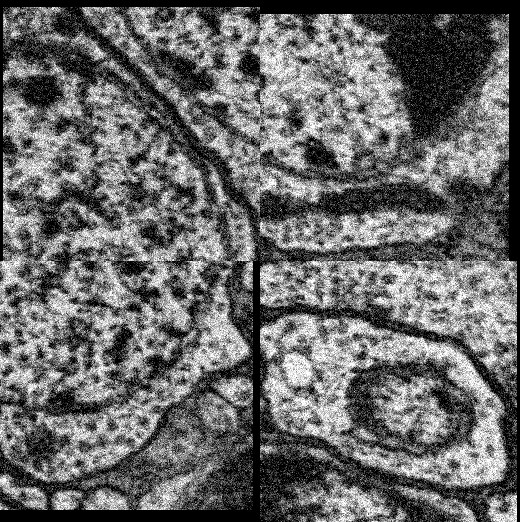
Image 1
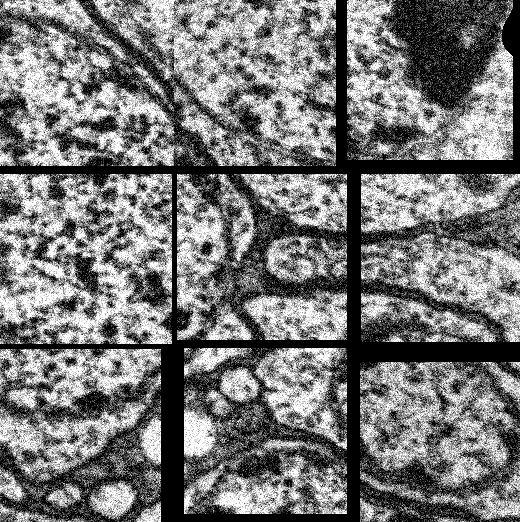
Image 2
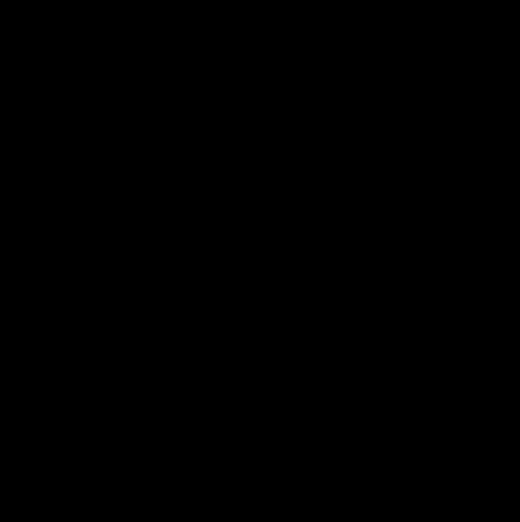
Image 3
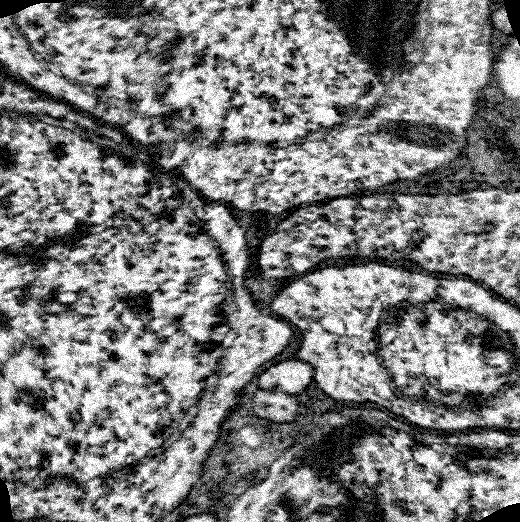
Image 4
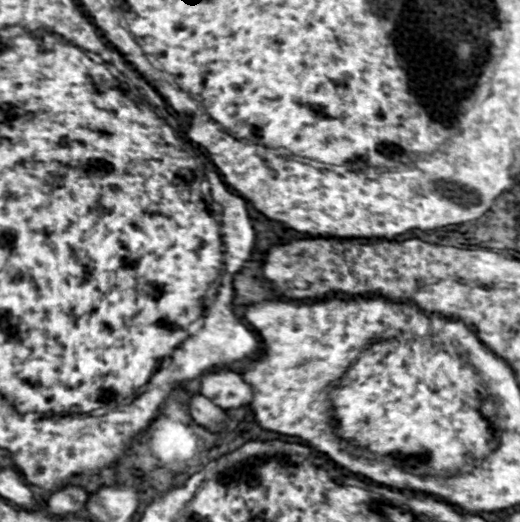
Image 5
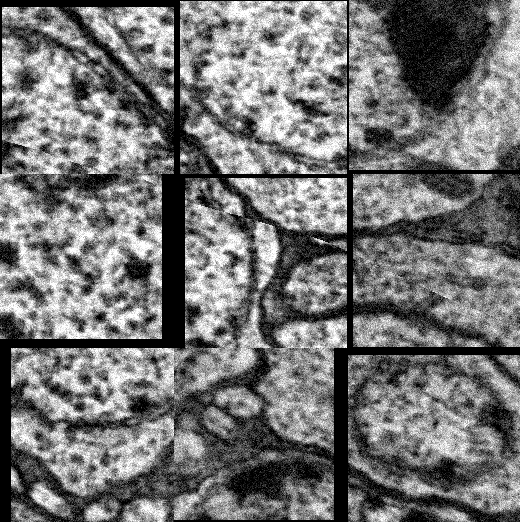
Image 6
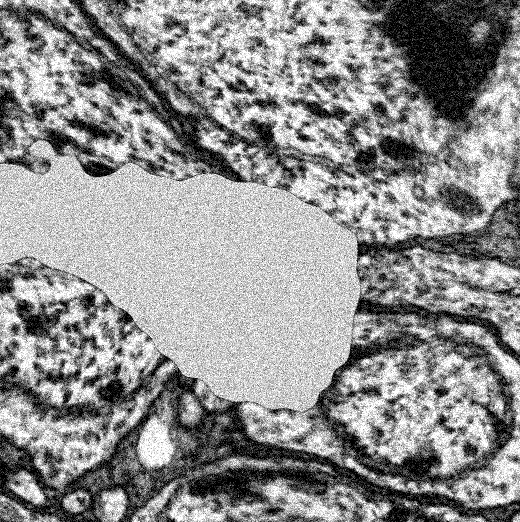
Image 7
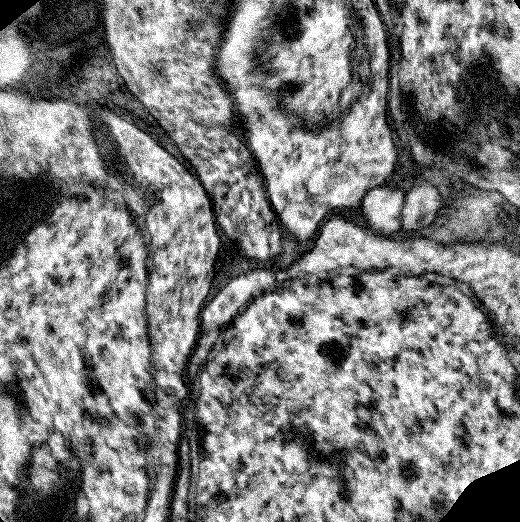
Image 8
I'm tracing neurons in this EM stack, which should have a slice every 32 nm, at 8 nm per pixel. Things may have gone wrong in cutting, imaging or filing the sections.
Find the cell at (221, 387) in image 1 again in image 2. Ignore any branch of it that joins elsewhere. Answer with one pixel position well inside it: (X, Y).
(242, 387)

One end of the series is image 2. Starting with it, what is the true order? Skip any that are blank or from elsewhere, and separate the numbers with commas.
2, 7, 5, 6, 4, 8, 1

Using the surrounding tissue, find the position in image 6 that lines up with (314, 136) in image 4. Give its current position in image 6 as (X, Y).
(341, 163)

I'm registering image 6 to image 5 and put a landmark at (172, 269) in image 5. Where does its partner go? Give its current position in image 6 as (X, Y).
(206, 288)

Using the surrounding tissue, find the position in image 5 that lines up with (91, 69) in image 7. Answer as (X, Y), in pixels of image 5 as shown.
(101, 79)

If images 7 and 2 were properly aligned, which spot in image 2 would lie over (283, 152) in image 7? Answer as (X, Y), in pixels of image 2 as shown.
(263, 145)

